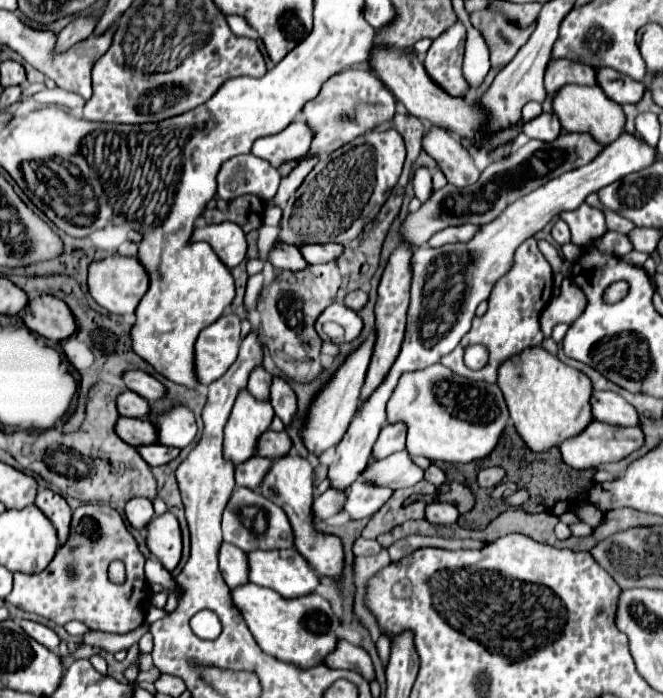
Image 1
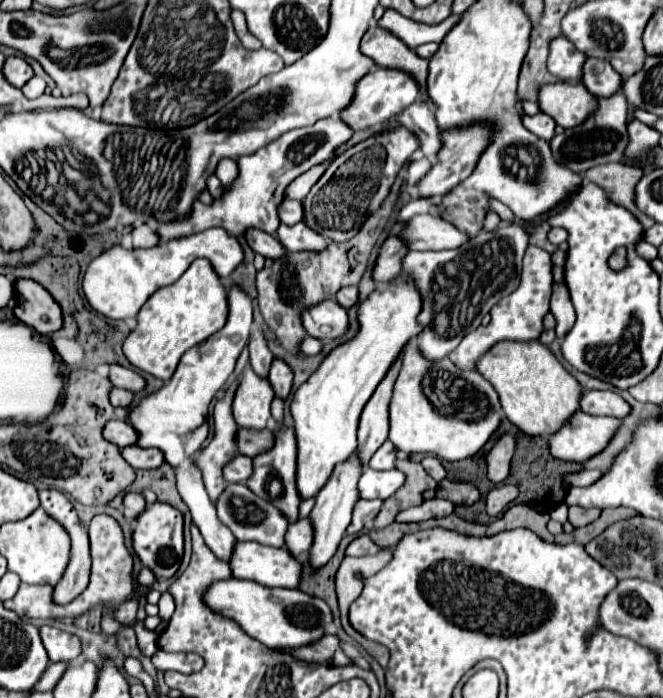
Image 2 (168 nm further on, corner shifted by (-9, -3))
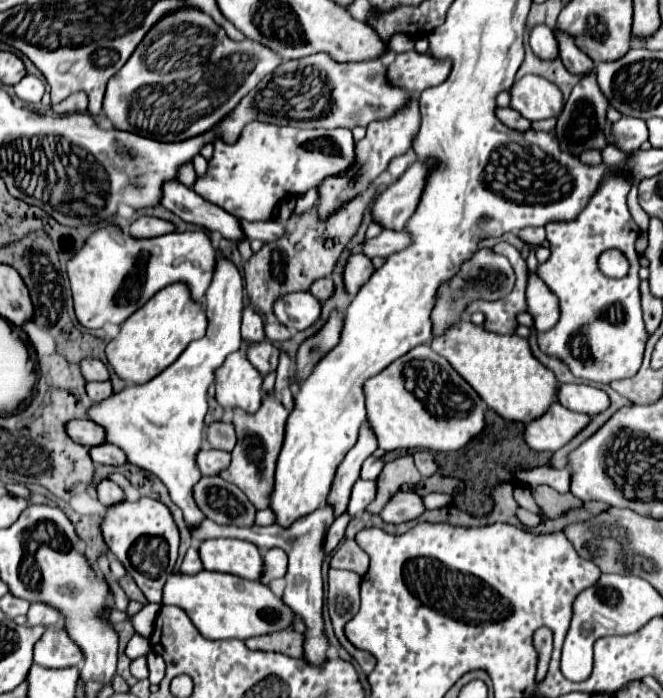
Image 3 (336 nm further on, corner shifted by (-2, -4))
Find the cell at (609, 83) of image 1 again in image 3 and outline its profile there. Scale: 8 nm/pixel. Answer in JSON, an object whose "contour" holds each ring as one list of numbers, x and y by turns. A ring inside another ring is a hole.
{"contour":[[555,30,555,38,557,38,557,46,559,46,559,58,571,74,583,76,583,74,593,70,591,58,581,54,581,50,575,46,575,40,567,32]]}

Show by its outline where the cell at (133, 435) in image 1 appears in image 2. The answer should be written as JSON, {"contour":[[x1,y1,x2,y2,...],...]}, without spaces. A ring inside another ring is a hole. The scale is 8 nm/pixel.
{"contour":[[116,419,106,425,104,433,106,433,106,439,110,443,118,445,120,449,130,447,130,445,136,445,138,443,138,437,140,437,138,431,132,425,128,425,126,421,116,421]]}

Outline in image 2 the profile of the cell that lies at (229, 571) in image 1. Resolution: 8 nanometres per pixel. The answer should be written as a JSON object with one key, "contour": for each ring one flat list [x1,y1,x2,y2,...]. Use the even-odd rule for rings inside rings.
{"contour":[[230,287,228,289,228,303,230,303,230,311,228,311,226,325,220,331,216,331,212,337,208,337,204,343,188,349,182,355,180,365,178,365,174,377,166,383,166,387,148,395,146,399,142,399,130,413,130,423,134,427,138,427,138,431,140,431,138,447,156,447,156,449,164,451,166,463,170,463,176,469,178,491,180,491,184,503,190,507,192,521,198,525,198,529,200,529,206,545,212,549,212,553,226,563,230,563,230,559,232,559,236,539,232,537,230,529,226,529,226,525,222,525,218,521,216,507,208,501,210,497,204,489,200,471,194,467,194,459,196,459,204,439,208,437,208,425,206,425,208,405,210,405,212,397,216,395,216,391,222,389,222,385,232,375,234,365,236,365,244,345,248,343,250,329,252,329,250,297,242,289]]}

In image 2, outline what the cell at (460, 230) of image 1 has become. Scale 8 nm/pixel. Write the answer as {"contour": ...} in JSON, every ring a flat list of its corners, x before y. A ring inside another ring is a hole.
{"contour":[[416,215,402,231,404,241,410,241,412,251,442,251,464,245,470,235,454,229,452,223,434,215]]}

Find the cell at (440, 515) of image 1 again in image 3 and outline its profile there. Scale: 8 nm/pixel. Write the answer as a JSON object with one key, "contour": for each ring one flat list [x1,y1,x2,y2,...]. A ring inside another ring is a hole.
{"contour":[[399,490,397,494,393,494,393,498,387,502,387,506,381,510,381,518,391,524,401,524,401,522,409,522,409,520,421,516,423,512,425,512,425,508,423,508,421,496,417,496,415,492]]}

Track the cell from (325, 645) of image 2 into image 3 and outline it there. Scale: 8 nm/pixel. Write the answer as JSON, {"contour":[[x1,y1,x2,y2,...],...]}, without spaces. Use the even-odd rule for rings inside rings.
{"contour":[[281,630,281,632,275,632,275,634,247,638,245,646,249,650,281,652,289,658,303,658,303,634,299,634,295,630]]}

